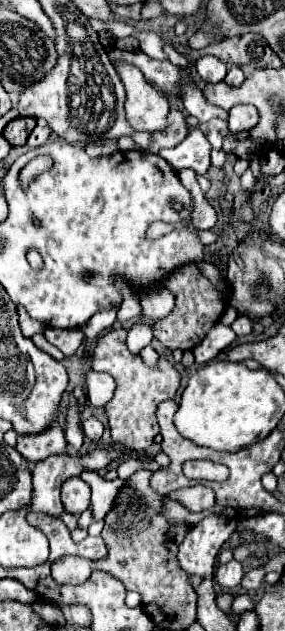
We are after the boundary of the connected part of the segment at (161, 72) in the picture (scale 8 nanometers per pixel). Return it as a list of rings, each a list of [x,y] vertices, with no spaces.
[[[114,49],[110,51],[110,59],[122,59],[122,61],[128,61],[132,65],[136,65],[144,77],[148,79],[148,83],[156,85],[160,91],[164,91],[166,95],[170,93],[180,93],[180,71],[170,63],[170,61],[156,61],[156,59],[150,59],[146,53],[142,51],[120,51],[120,49]]]

